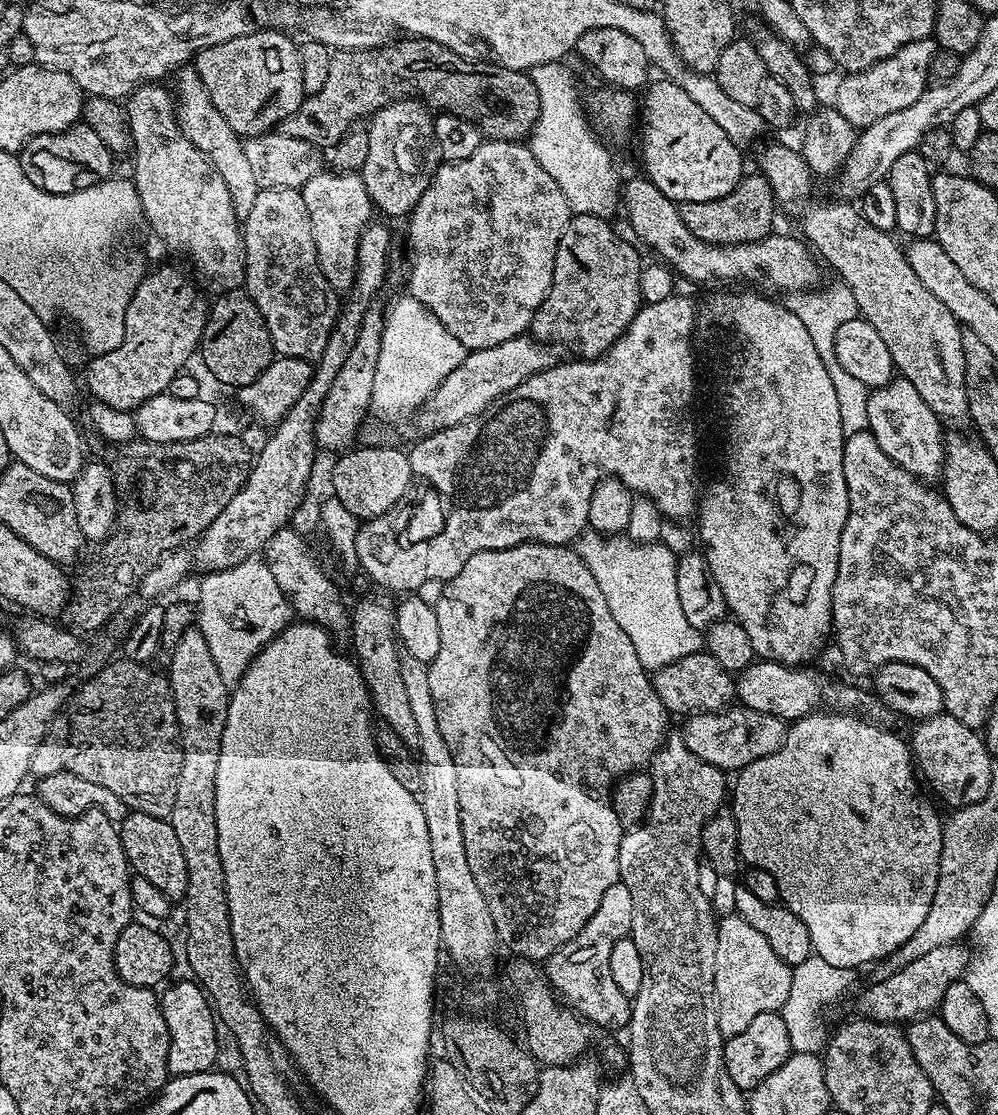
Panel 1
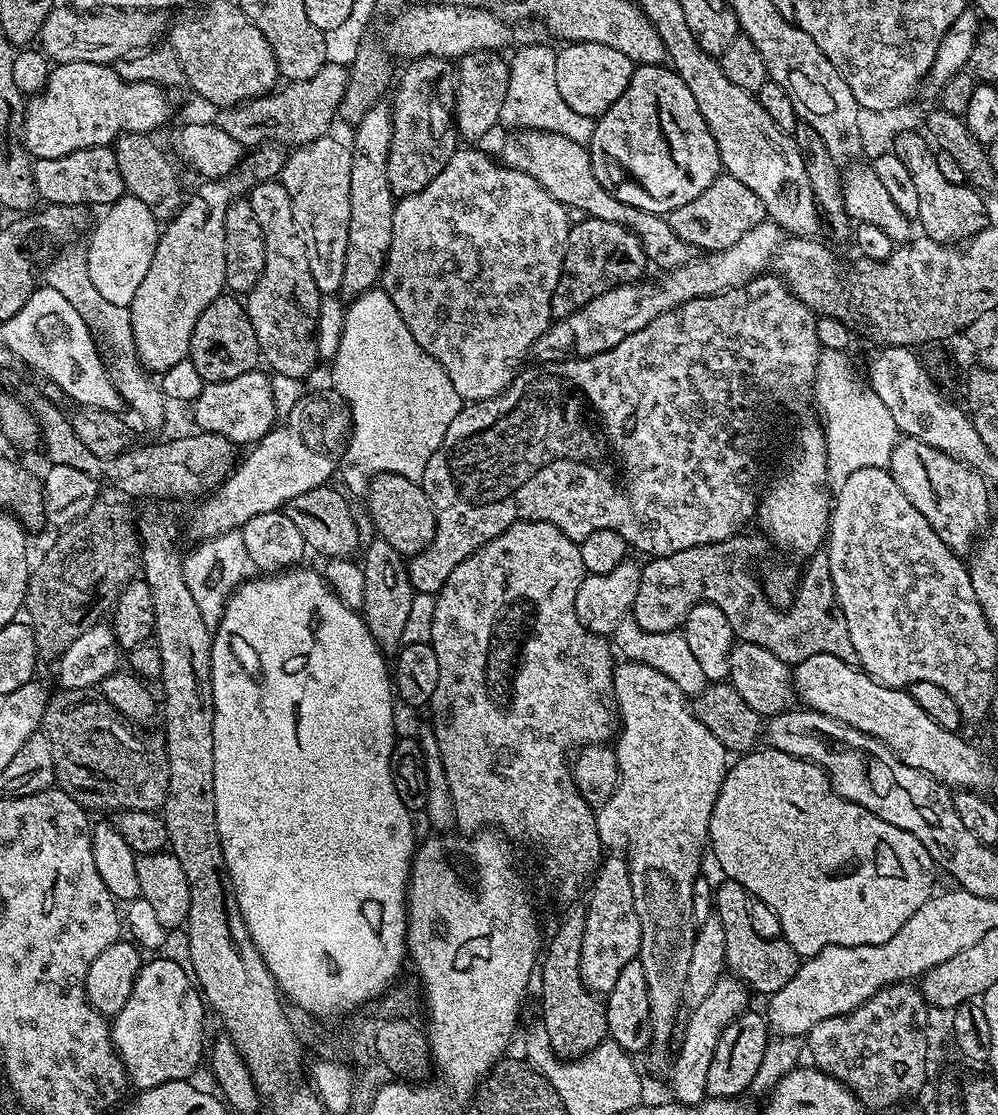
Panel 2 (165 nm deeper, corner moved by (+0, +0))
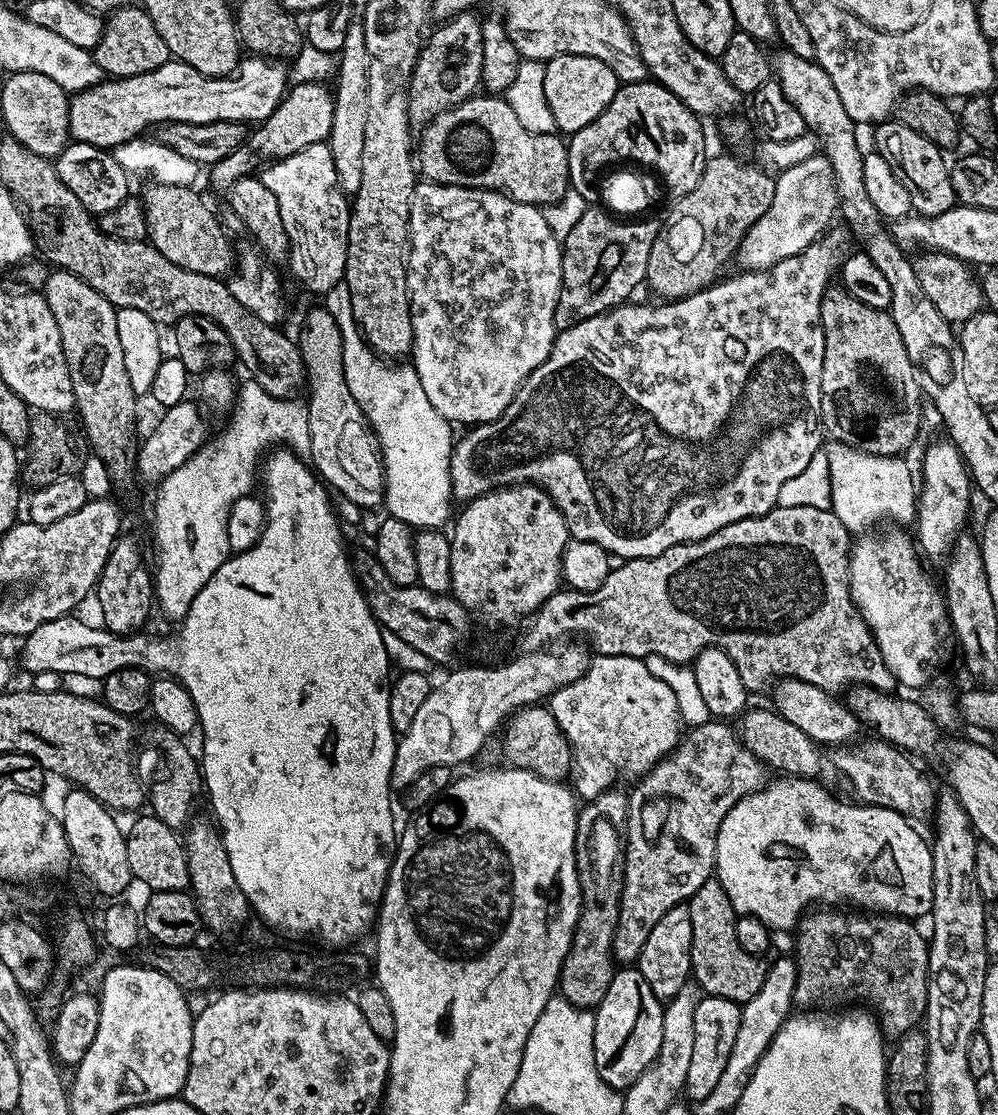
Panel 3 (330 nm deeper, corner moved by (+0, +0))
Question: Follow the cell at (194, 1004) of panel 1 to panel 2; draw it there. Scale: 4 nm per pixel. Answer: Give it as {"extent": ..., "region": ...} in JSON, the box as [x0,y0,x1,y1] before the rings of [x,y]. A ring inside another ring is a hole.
{"extent":[110,960,206,1089],"region":[[[152,960],[141,963],[140,973],[136,975],[134,988],[130,990],[130,998],[126,998],[126,1006],[122,1006],[122,1010],[111,1017],[110,1027],[112,1029],[112,1046],[120,1056],[120,1061],[124,1063],[124,1068],[128,1072],[128,1079],[133,1085],[137,1084],[137,1089],[157,1088],[166,1082],[174,1082],[175,1080],[188,1080],[191,1072],[200,1064],[200,1055],[205,1055],[206,1044],[204,1048],[204,1012],[206,1013],[206,1001],[197,985],[194,983],[193,977],[190,975],[189,969],[183,963],[179,964],[176,960]]]}

